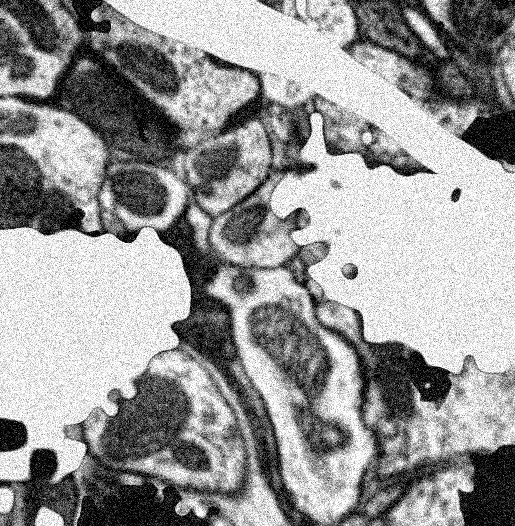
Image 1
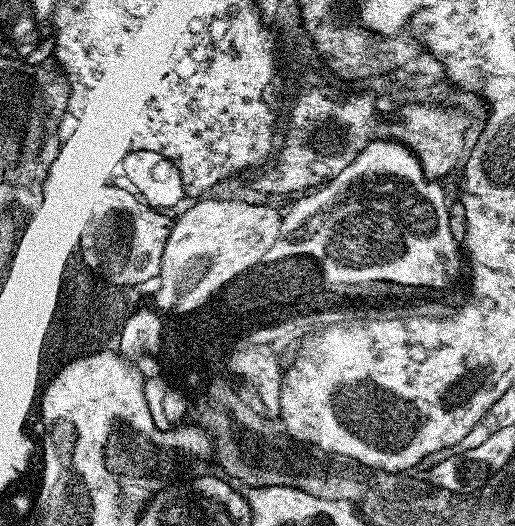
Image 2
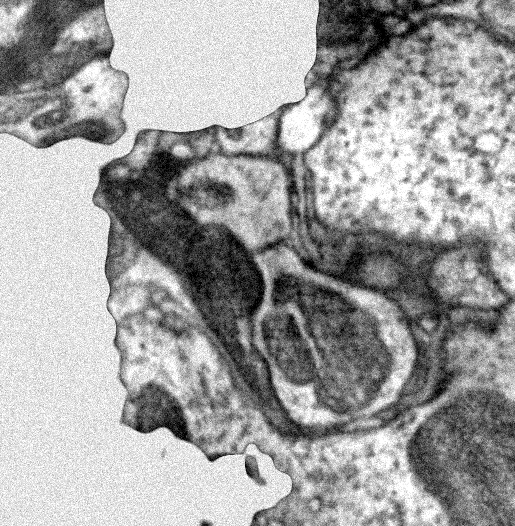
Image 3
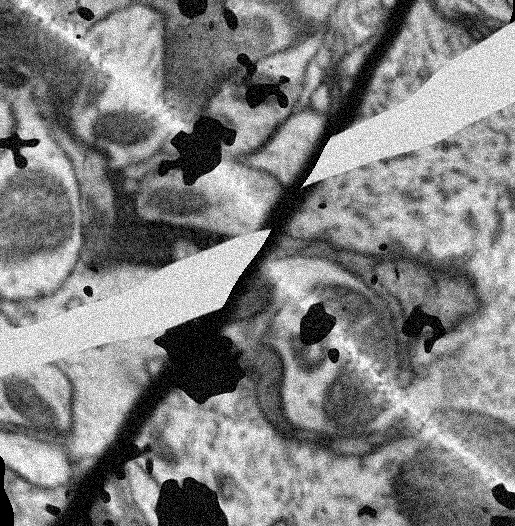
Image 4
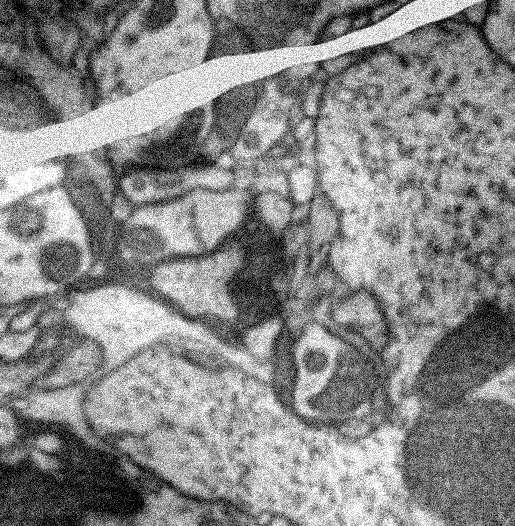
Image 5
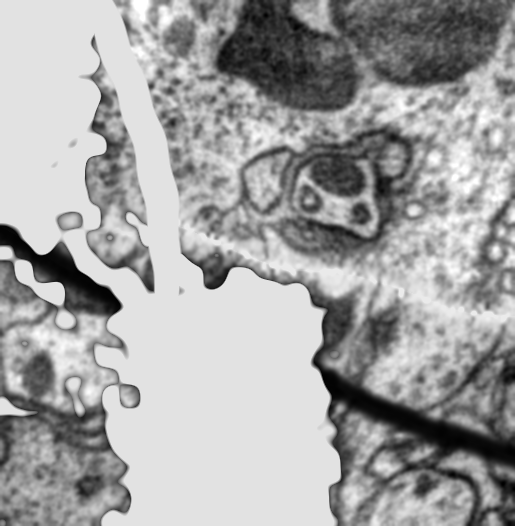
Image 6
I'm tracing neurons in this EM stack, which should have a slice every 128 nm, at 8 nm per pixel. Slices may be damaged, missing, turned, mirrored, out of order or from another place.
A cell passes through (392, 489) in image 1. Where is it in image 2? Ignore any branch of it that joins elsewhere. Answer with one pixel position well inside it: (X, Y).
(456, 218)

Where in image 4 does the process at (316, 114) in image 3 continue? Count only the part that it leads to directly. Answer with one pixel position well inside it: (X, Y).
(304, 140)

